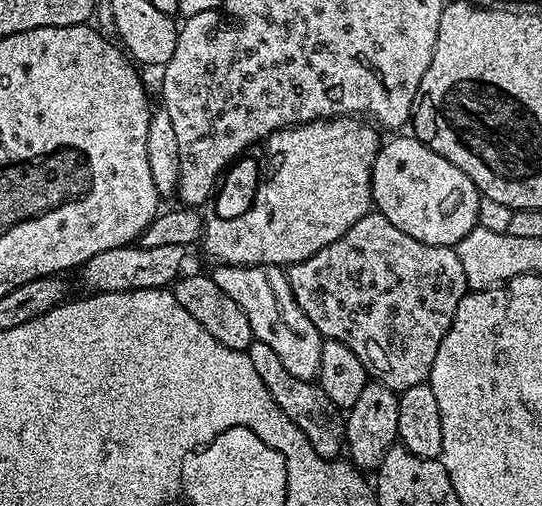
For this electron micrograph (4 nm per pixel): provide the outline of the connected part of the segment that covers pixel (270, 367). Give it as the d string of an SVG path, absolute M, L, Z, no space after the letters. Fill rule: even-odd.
M255 339L249 344L247 352L259 379L263 379L267 391L271 391L271 399L275 399L275 403L283 411L283 415L287 415L287 419L291 419L291 423L295 423L295 427L299 427L299 431L303 431L303 435L307 435L307 443L311 443L311 447L315 447L315 451L320 457L340 458L345 449L346 414L343 410L335 403L331 403L331 399L327 399L320 384L295 379L295 375L291 375L291 371L287 371L287 367L283 367L279 355L275 355L275 351L271 351L271 347L267 347L267 343Z

